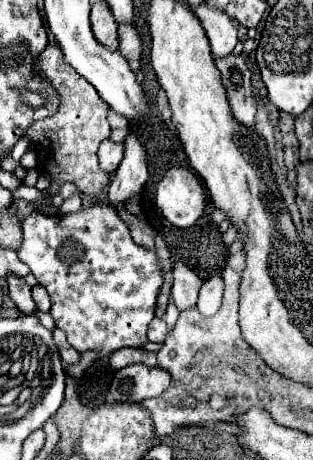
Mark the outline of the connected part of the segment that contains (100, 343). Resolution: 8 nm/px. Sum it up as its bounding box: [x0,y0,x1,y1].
[17,204,163,358]

